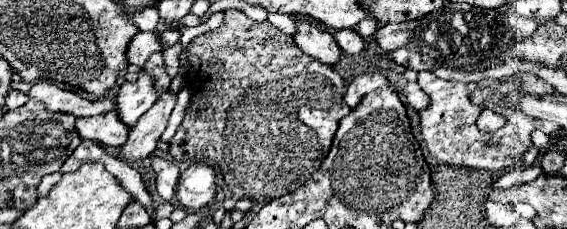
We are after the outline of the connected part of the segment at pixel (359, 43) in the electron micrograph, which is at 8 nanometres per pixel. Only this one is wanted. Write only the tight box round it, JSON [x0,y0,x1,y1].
[333,30,365,54]

